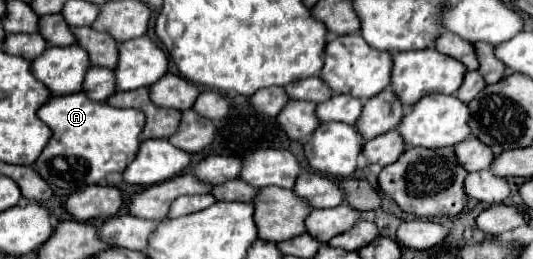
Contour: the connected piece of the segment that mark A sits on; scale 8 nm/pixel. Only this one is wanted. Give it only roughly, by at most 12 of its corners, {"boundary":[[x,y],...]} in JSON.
{"boundary":[[51,98],[33,168],[65,192],[123,172],[145,114]]}

